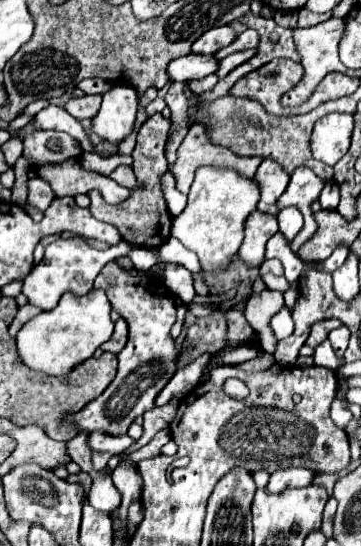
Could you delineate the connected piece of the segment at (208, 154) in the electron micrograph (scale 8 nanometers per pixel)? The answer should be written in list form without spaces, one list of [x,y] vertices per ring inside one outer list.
[[[191,125],[177,149],[177,161],[169,171],[175,177],[175,189],[189,193],[193,175],[199,167],[217,165],[219,169],[233,169],[241,173],[241,177],[253,177],[261,161],[261,157],[239,157],[225,147],[213,145],[207,139],[207,129],[203,125]]]

